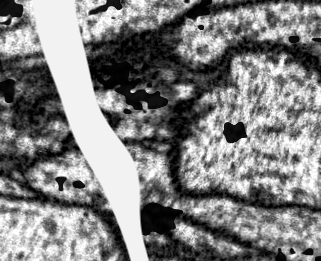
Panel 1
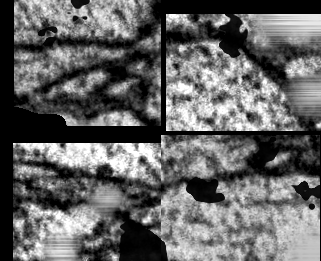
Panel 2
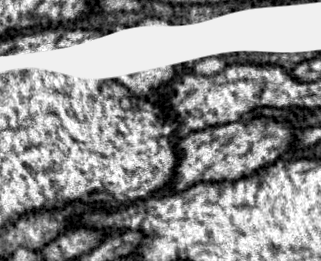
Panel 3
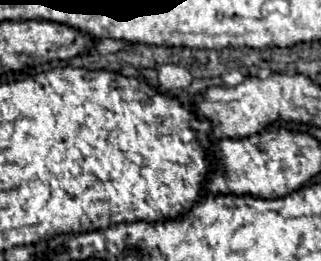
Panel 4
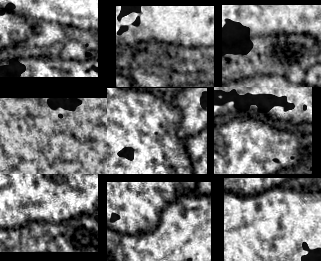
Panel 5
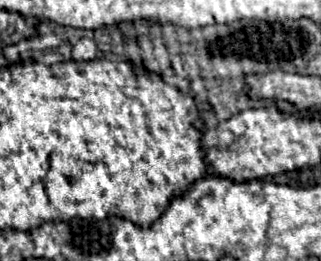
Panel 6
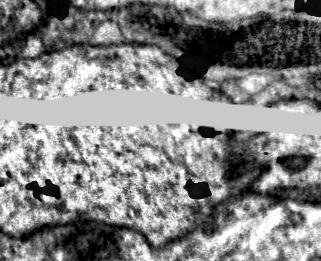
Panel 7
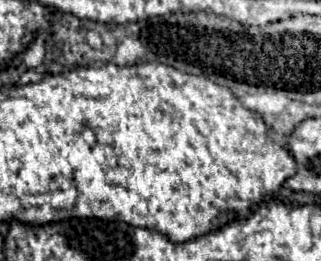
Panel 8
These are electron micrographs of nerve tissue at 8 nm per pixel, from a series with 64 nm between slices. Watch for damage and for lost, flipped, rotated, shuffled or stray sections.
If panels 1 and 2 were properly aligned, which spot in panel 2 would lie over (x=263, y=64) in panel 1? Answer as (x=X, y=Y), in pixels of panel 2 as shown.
(x=203, y=55)

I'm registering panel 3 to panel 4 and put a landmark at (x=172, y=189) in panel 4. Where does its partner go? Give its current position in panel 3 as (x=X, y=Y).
(x=152, y=177)

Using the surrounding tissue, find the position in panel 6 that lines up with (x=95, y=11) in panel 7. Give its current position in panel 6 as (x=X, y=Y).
(x=71, y=25)

